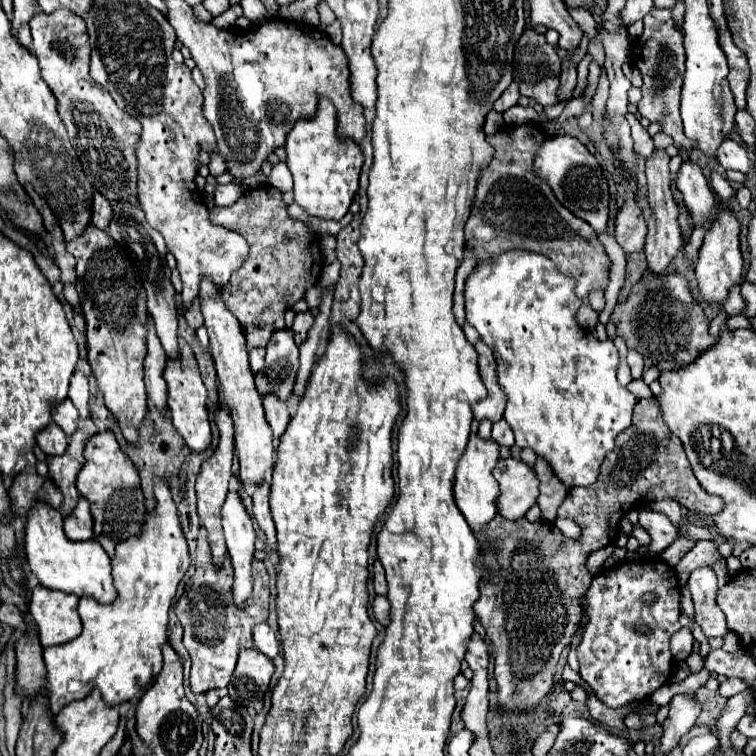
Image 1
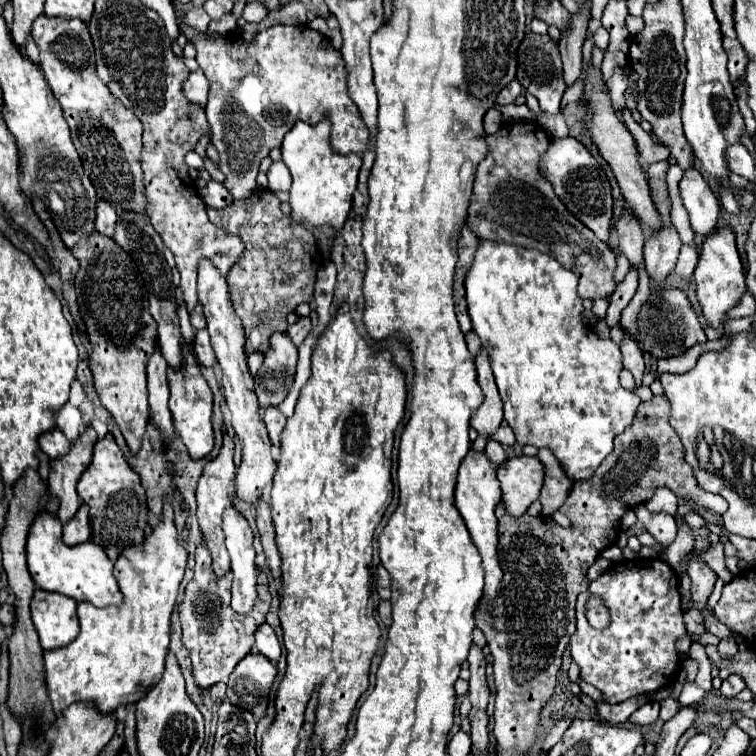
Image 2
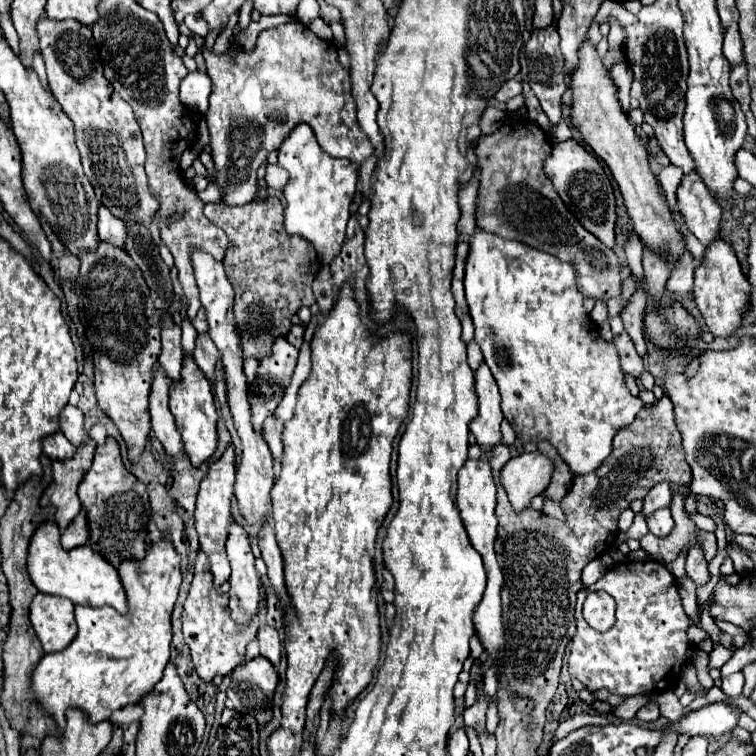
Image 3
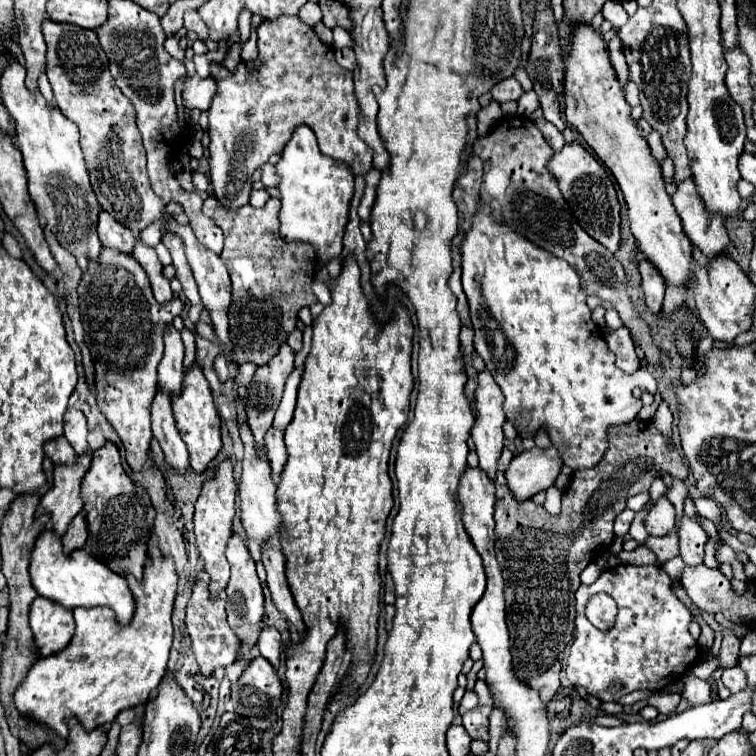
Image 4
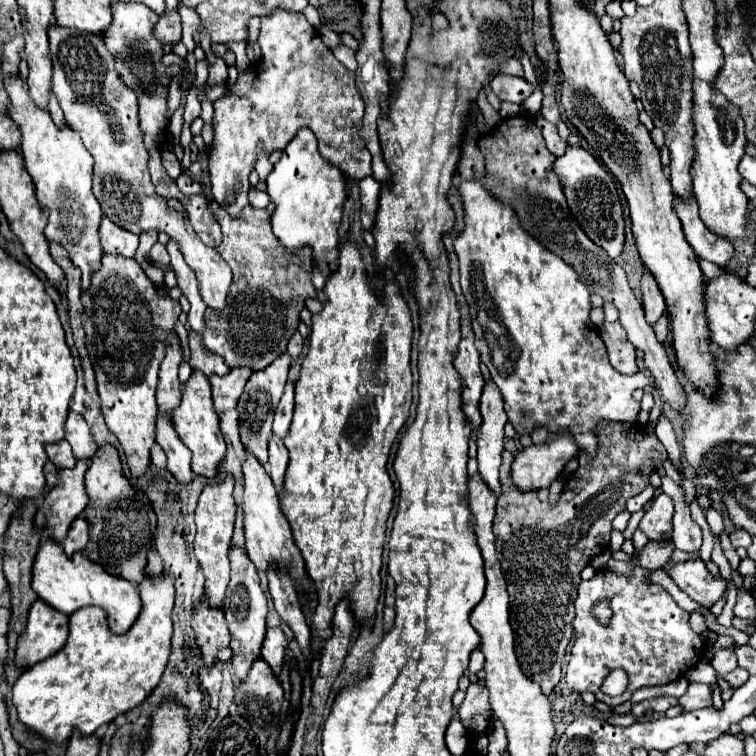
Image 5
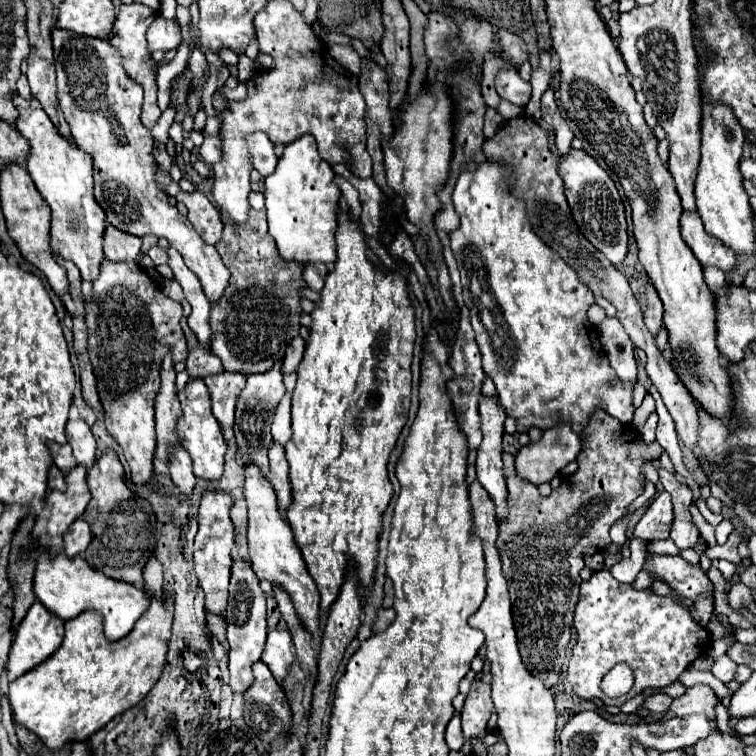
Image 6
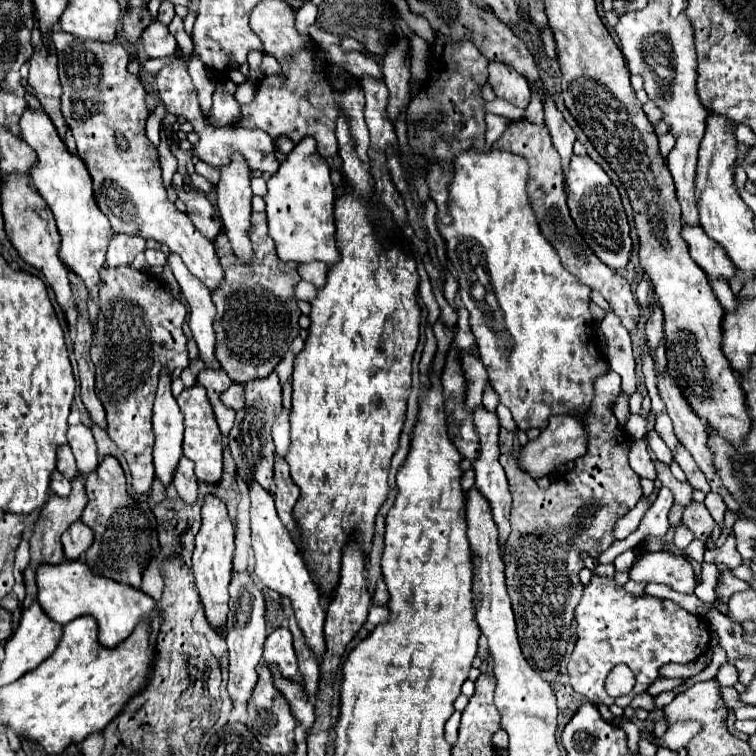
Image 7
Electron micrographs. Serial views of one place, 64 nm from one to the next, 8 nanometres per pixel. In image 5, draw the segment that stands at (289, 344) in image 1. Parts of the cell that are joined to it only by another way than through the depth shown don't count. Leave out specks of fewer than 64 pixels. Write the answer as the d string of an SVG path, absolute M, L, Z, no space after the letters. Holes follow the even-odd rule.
M284 352L282 356L278 356L278 360L274 360L268 368L264 368L262 372L254 372L252 378L246 382L244 392L240 396L238 402L238 414L240 414L240 438L246 450L250 450L260 464L268 464L268 436L272 434L272 420L274 420L274 410L282 398L284 392L284 384L288 380L288 370L290 370L290 354Z

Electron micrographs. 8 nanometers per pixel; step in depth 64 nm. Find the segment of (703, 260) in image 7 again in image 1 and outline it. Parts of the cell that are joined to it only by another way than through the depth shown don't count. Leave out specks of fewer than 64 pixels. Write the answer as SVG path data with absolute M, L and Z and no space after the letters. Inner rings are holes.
M690 160L682 162L676 184L684 194L684 202L694 218L694 224L704 224L704 228L708 228L714 218L714 194L706 182L706 176L702 174L702 168Z

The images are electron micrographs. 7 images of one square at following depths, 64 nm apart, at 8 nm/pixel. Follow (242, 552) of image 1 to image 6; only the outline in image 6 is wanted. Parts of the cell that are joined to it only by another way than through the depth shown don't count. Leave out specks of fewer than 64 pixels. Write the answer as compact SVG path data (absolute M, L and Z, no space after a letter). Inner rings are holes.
M246 560L232 562L226 624L230 642L230 688L234 694L242 694L252 684L252 664L260 660L266 642L266 596L260 588L258 576L254 576L254 570Z

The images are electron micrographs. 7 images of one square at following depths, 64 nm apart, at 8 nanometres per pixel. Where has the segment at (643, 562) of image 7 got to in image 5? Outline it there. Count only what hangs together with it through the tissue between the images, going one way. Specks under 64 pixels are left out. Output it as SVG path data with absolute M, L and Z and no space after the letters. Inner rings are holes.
M702 560L680 562L668 570L670 578L684 590L692 600L704 608L712 608L726 590L726 580L708 572Z

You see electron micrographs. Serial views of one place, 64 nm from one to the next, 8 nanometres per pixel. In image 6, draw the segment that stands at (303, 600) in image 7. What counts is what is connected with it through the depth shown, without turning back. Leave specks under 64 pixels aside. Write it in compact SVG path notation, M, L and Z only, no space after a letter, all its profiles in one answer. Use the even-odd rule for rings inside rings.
M248 464L244 468L244 476L246 476L244 498L248 504L248 552L250 552L252 568L260 580L278 584L290 594L300 620L304 622L308 632L312 632L312 636L316 640L320 640L320 618L318 618L320 594L318 594L318 588L316 588L312 576L308 576L306 562L300 554L300 548L294 542L290 524L286 520L282 520L282 516L278 512L276 492L274 492L272 484L262 476L262 472L256 464Z

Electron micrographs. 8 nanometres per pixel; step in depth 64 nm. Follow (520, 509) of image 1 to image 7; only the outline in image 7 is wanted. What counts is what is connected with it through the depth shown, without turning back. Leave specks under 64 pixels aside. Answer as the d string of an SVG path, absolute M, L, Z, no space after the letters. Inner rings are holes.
M566 414L566 416L554 416L550 418L550 424L546 426L546 430L542 430L542 434L528 442L518 456L518 466L522 470L526 470L534 480L550 476L556 472L558 466L568 464L580 456L584 456L586 452L586 432L584 432L584 422L586 418L574 418L574 414Z

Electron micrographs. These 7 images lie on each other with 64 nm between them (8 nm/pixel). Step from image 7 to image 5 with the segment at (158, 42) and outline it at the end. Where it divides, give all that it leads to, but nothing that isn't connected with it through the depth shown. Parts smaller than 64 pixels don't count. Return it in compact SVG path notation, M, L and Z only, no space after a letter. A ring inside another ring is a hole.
M178 10L162 14L158 24L156 24L156 38L162 44L178 44L180 42L180 34L182 34L182 24L180 24Z

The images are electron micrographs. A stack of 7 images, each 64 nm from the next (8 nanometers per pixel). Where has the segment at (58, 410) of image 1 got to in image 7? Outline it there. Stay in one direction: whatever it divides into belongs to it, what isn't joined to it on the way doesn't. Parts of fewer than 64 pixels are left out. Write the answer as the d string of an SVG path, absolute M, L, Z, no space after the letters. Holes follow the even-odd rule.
M76 424L68 428L68 444L76 456L78 472L90 474L98 466L98 456L96 456L96 442L88 426Z

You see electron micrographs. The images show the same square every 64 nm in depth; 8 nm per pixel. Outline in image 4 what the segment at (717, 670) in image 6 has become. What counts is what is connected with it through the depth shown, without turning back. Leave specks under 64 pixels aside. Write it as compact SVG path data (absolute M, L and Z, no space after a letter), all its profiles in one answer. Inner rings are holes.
M724 634L720 648L720 668L732 668L736 664L738 650L740 650L740 640L732 634Z

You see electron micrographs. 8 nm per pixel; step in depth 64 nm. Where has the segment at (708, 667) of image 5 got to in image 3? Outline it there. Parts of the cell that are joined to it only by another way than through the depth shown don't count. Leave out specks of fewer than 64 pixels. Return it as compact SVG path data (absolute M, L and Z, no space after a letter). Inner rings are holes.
M716 646L710 654L710 668L722 668L730 658L732 658L734 650L732 648L726 648L726 646Z

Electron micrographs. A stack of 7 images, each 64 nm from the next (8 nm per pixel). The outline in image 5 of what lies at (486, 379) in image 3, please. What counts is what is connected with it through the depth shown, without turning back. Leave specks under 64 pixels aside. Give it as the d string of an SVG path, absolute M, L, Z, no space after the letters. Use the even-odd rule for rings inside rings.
M486 382L482 396L480 396L480 414L482 424L478 428L476 444L478 444L478 472L482 474L484 482L490 490L500 494L498 482L498 468L500 468L500 454L504 450L504 400L494 382Z

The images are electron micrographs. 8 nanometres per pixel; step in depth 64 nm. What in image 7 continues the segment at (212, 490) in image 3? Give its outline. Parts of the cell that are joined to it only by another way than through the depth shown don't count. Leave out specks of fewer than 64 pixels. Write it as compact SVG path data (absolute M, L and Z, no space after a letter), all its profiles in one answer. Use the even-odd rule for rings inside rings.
M206 496L202 506L202 526L196 534L196 548L192 556L192 570L196 576L196 588L206 610L206 618L212 628L226 624L228 614L228 584L232 576L232 554L234 554L234 528L228 516L224 500Z

